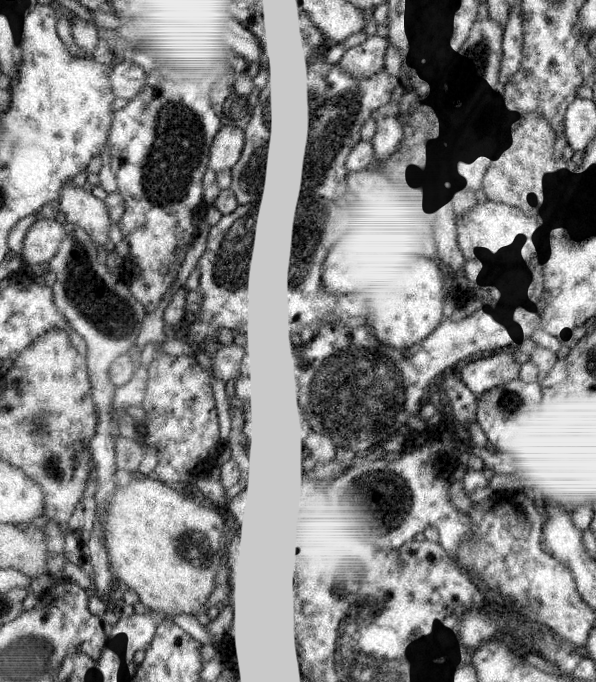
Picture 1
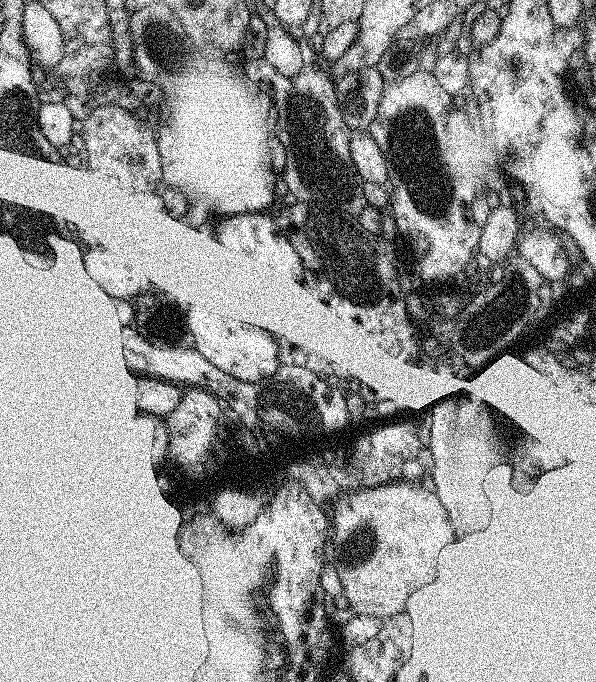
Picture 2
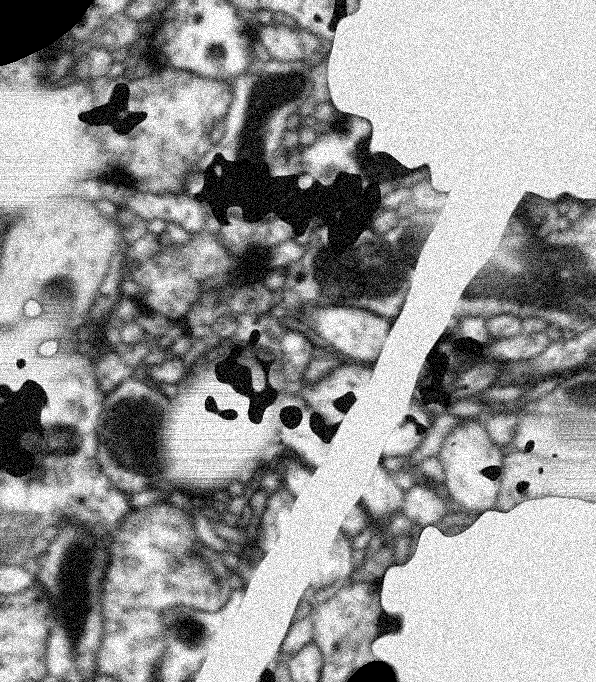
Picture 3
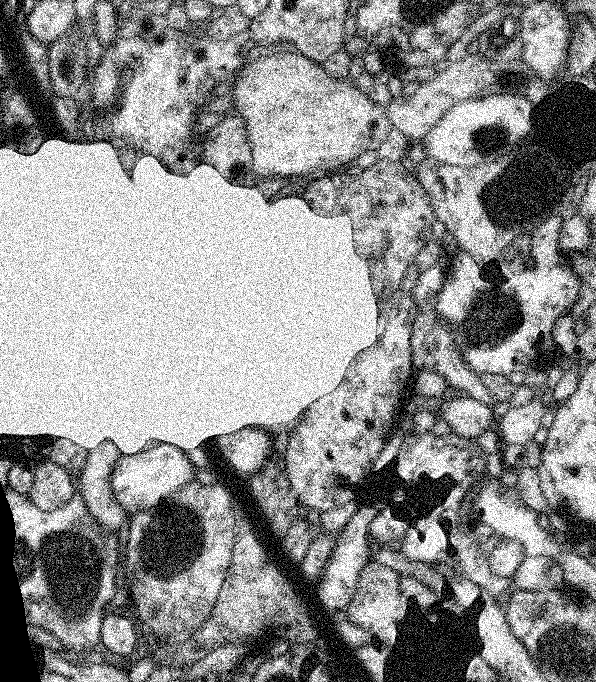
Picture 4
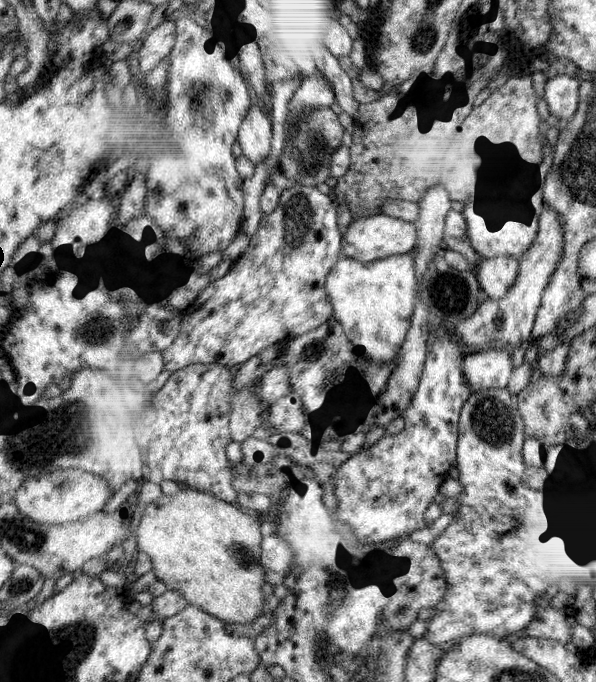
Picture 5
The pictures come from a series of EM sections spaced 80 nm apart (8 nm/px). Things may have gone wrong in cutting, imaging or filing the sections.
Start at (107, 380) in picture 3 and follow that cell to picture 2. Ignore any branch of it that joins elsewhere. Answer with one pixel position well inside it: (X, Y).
(318, 484)

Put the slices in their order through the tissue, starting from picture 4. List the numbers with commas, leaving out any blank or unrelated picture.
4, 5, 2, 1, 3

